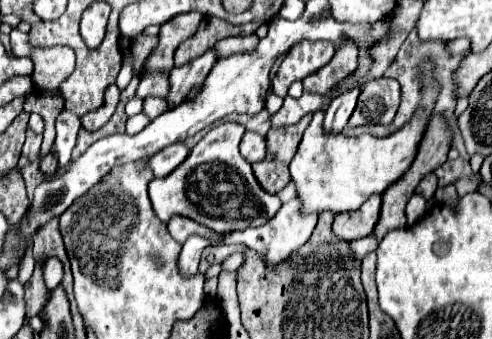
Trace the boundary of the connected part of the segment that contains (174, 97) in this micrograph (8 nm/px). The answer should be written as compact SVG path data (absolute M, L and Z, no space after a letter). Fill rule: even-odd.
M208 49L204 55L188 61L186 65L174 67L170 71L170 93L168 93L168 101L172 105L178 105L188 95L188 91L194 85L202 83L204 77L208 77L208 73L212 71L212 67L214 67L216 61L218 61L216 49Z

